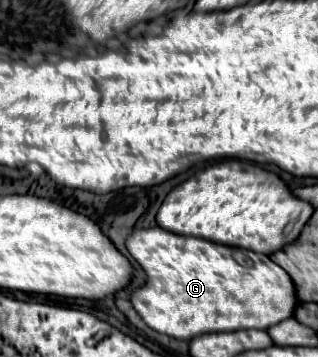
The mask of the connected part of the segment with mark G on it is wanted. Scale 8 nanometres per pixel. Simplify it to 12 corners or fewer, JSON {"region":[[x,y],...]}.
{"region":[[162,227],[126,239],[132,305],[190,341],[270,329],[298,305],[268,255]]}

